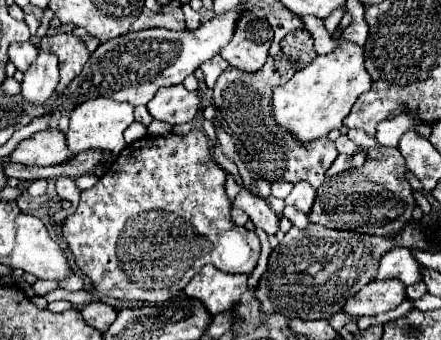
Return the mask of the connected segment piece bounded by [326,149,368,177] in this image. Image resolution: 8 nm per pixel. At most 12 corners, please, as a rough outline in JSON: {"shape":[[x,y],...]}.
{"shape":[[366,149],[354,155],[338,155],[326,175],[362,167],[368,159]]}

